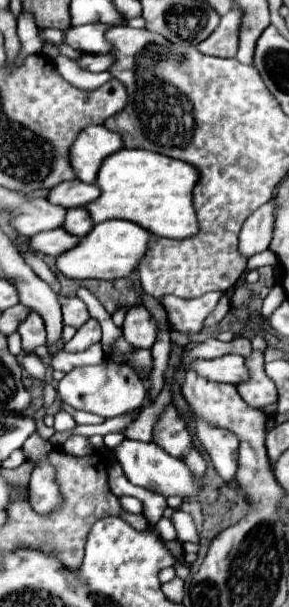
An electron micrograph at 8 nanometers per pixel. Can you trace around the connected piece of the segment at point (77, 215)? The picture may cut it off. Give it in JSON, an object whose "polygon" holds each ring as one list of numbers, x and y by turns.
{"polygon":[[85,207,67,209,67,217,65,217,65,223,63,223,63,229,67,229,69,233,73,233,77,237,85,237,93,229,89,211]]}

